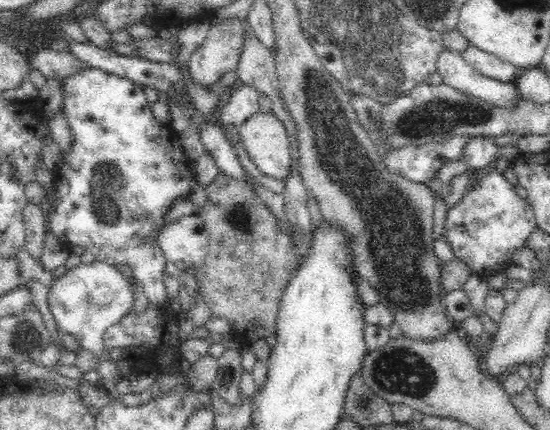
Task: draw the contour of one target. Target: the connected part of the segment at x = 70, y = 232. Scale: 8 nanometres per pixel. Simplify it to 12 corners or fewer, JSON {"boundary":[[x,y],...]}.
{"boundary":[[68,75],[71,129],[45,229],[129,265],[151,304],[147,235],[198,191],[143,88]]}

